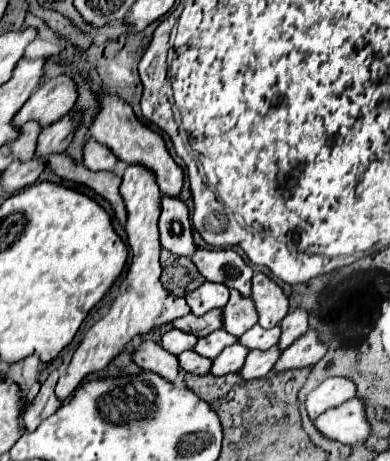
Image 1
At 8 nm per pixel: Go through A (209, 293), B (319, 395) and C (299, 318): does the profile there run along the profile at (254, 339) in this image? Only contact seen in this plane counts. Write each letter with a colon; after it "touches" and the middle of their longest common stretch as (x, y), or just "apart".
A: apart
B: apart
C: touches (281, 333)

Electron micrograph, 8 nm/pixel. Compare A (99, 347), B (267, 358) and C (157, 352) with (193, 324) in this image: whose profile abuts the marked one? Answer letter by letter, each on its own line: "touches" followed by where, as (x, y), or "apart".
A: touches (180, 317)
B: apart
C: apart

